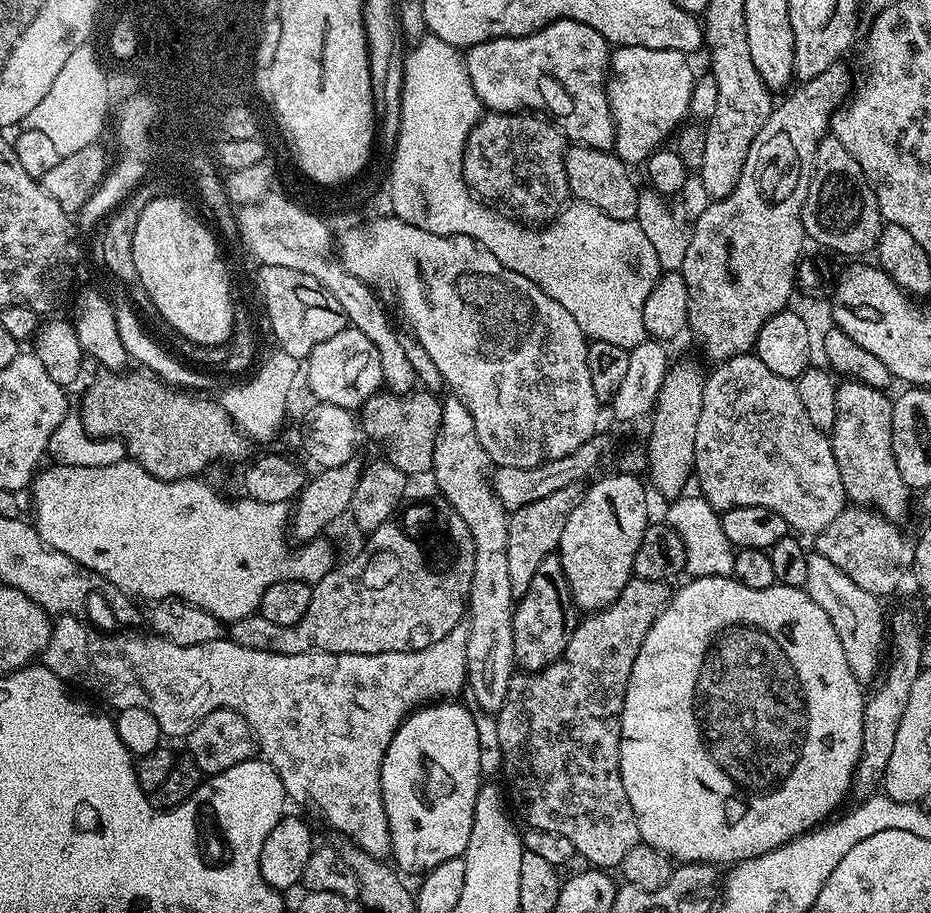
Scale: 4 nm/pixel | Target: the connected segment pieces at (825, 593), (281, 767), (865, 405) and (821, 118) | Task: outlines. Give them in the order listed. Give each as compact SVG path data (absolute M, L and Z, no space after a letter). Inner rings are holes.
M815 554L809 555L806 562L804 588L810 599L826 610L830 622L834 622L838 642L842 642L842 651L846 653L846 662L854 678L861 682L875 681L886 656L886 612L884 616L878 597L862 590L862 586L855 584L851 578L846 578L846 574L842 574L842 570L838 570L830 558Z
M65 614L59 617L58 626L52 629L52 643L45 646L42 653L42 664L52 671L60 680L69 685L81 684L89 688L96 696L101 696L112 710L138 706L138 710L150 710L154 718L158 718L158 726L165 737L187 737L189 732L206 718L214 710L234 710L250 722L250 730L256 736L256 746L259 755L268 761L268 765L275 770L278 778L282 778L285 797L289 801L297 800L304 804L309 800L320 811L320 816L336 832L341 832L356 847L361 848L366 854L377 858L388 858L392 855L392 839L390 838L390 826L386 818L386 810L382 802L382 790L380 789L380 775L382 774L382 762L394 734L400 729L400 723L408 715L415 712L421 706L427 706L433 702L444 702L449 698L456 698L461 691L465 691L468 683L468 667L466 666L466 638L467 627L461 626L454 629L446 638L433 640L421 652L379 652L378 654L338 654L337 652L307 652L306 654L274 654L262 650L250 650L246 646L238 646L231 638L221 638L214 642L206 642L202 646L174 646L174 642L163 640L155 634L148 636L107 636L106 633L96 633L88 624L80 621L76 614Z
M841 379L836 385L838 394L838 414L834 416L834 426L830 433L834 462L838 462L838 474L842 474L842 486L845 497L853 505L871 508L881 516L896 522L908 512L908 503L913 503L914 496L908 484L898 474L898 462L892 449L892 400L887 391L871 388L857 380Z
M844 62L831 64L814 78L803 81L793 96L785 95L785 100L773 107L762 130L758 130L754 142L750 142L750 154L746 154L746 166L742 166L738 186L726 198L713 200L706 214L691 225L686 258L679 270L690 294L687 331L692 332L693 338L712 362L751 353L762 326L766 326L774 314L785 311L792 291L797 291L797 265L804 256L806 245L800 212L806 202L818 142L829 135L832 117L849 99L854 88L846 65Z

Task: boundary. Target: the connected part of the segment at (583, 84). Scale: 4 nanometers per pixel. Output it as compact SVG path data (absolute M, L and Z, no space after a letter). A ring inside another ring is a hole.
M555 20L553 24L547 24L545 28L540 28L536 32L530 33L528 36L499 36L493 40L478 42L467 49L462 57L464 59L464 65L466 66L466 74L470 74L470 86L474 88L474 94L478 94L480 103L485 109L494 112L526 111L533 114L547 114L557 121L565 120L568 124L572 124L576 120L576 132L580 135L579 139L587 148L597 148L598 150L606 152L613 147L616 127L612 121L612 111L610 110L608 90L606 87L608 73L610 71L610 45L606 38L602 38L602 34L598 34L598 30L594 30L594 26L586 26L586 22L578 22L577 20Z

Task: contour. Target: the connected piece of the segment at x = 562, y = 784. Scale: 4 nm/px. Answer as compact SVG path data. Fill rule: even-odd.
M633 578L628 585L614 598L614 602L607 608L598 612L587 613L577 623L574 634L570 634L570 642L566 642L566 650L550 666L546 666L541 672L517 671L510 682L510 690L506 690L506 702L502 710L496 716L498 741L501 742L502 758L504 765L502 776L508 779L512 787L512 800L520 811L519 819L525 820L528 828L538 830L550 830L558 834L566 834L572 845L576 847L577 853L585 856L589 865L601 870L619 869L622 858L634 850L634 846L641 843L640 831L638 830L638 818L634 814L634 806L630 806L630 798L626 798L626 786L622 786L622 774L620 773L620 735L622 734L622 710L624 699L628 689L628 679L634 670L634 658L638 658L638 650L642 642L646 642L646 634L650 634L650 626L664 613L664 607L672 601L673 589L662 580L647 580L646 578Z

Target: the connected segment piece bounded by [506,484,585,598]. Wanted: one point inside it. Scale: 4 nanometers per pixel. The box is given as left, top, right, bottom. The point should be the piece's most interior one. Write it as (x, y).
(534, 532)

